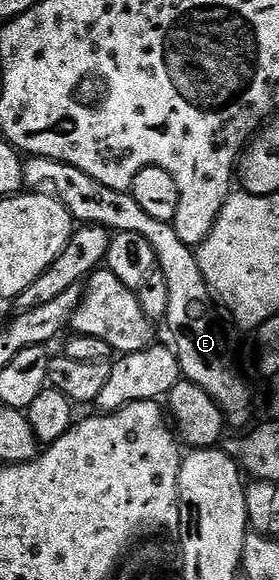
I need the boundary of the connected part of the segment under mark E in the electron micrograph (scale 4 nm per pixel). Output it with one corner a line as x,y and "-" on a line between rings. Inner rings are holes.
28,156
23,167
23,184
28,190
55,196
67,206
76,222
100,225
103,229
115,233
145,235
145,239
153,243
158,268
165,275
165,283
169,283
169,311
165,326
167,325
172,339
175,340
173,348
179,360
180,374
201,387
219,404
228,426
246,426
248,422
245,415
253,415
253,389
237,387
239,383
231,379
227,367
231,356
239,353
241,349
235,342
236,326
213,296
205,275
201,275
196,250
186,245
181,235
177,235
174,224
153,219
153,215
146,213
141,203
137,203
137,199
133,199
128,190
105,187
105,183
97,183
97,179
85,175
85,171
77,171
77,167
64,161

